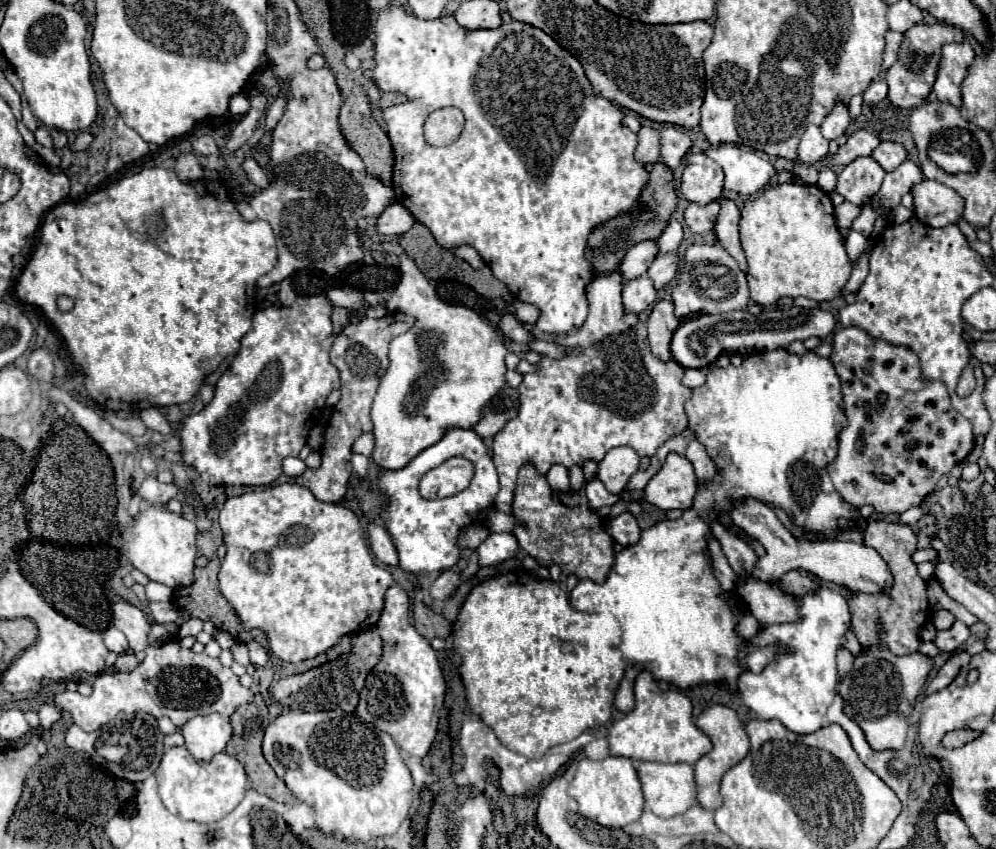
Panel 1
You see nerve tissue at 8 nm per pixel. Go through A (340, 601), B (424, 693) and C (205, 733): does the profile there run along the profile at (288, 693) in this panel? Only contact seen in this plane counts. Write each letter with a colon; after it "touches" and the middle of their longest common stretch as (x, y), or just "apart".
A: touches (362, 630)
B: touches (372, 669)
C: apart

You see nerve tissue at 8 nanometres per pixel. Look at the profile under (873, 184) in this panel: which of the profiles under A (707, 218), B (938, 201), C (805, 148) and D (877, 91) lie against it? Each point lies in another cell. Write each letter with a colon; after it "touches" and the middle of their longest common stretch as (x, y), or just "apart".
A: apart
B: apart
C: apart
D: apart

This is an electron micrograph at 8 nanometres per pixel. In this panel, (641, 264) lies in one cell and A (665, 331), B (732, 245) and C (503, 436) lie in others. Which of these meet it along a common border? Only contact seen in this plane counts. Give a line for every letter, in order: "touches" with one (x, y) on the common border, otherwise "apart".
A: apart
B: apart
C: touches (621, 275)

